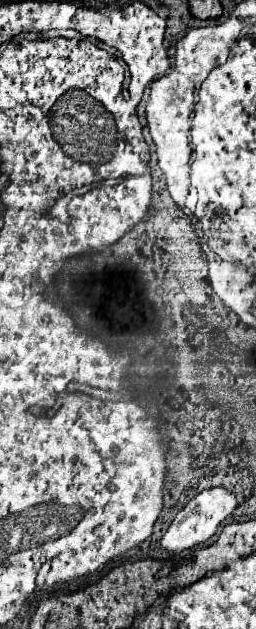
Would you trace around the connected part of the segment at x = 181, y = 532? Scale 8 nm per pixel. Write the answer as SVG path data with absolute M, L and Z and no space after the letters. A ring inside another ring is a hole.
M207 488L207 490L199 492L187 506L183 506L177 512L175 520L171 522L171 526L167 528L167 532L161 538L161 550L171 552L171 554L179 554L195 544L209 540L217 532L217 526L235 510L235 506L237 506L235 496L225 488Z

